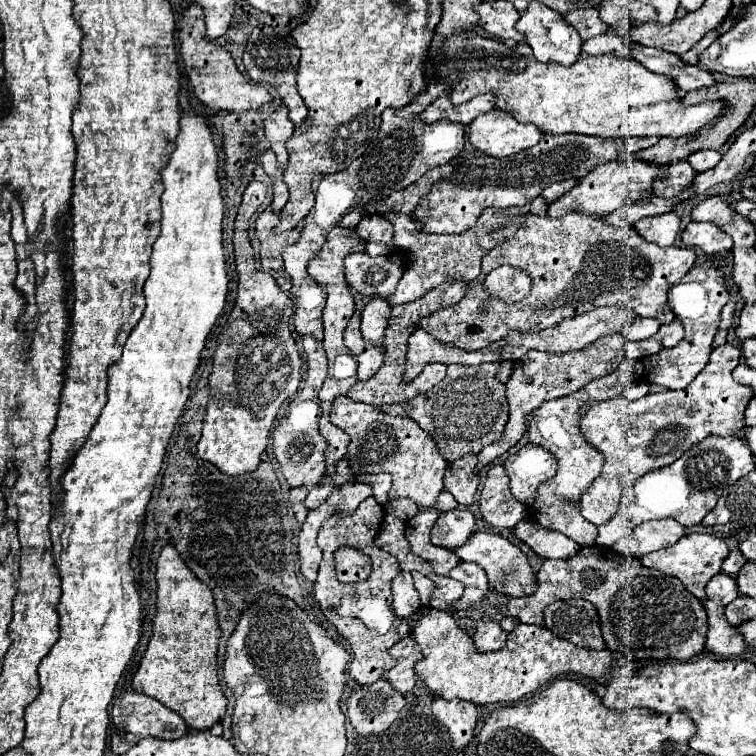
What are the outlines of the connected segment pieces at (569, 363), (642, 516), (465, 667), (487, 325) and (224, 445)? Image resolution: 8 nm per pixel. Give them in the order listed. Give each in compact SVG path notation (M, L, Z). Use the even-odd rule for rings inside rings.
M613 333L609 337L601 337L601 341L595 341L593 345L589 345L581 351L569 351L569 353L557 355L557 353L545 353L545 351L531 349L521 357L521 361L515 361L513 375L507 381L507 401L509 401L509 409L511 409L509 421L505 425L503 437L493 445L483 447L483 451L477 455L479 463L477 463L475 471L481 473L497 457L511 451L519 443L519 439L525 433L525 415L527 413L535 411L537 407L541 407L543 403L547 403L551 399L575 393L577 389L585 387L589 381L617 369L617 365L625 359L625 345L627 345L627 339L621 333Z
M709 437L697 451L687 451L675 463L651 471L639 477L633 485L623 489L619 511L603 525L599 525L597 545L611 547L621 537L629 535L641 521L673 517L683 527L695 527L701 523L701 517L713 509L727 485L733 485L737 479L745 477L755 469L755 459L749 447L737 437Z
M431 607L421 613L411 637L415 639L423 657L415 663L415 673L433 691L433 695L441 699L463 699L475 705L517 703L525 695L541 689L545 683L557 679L563 673L579 673L599 681L615 663L615 653L609 649L593 651L577 647L571 641L557 639L545 627L525 623L509 633L503 649L479 655L473 639L463 633L463 629L457 625L457 619L447 611Z
M575 211L559 219L531 215L515 237L503 241L483 257L481 275L477 281L469 283L465 299L421 319L421 327L433 333L439 341L477 351L503 339L513 329L547 329L567 317L577 317L605 305L625 305L625 309L633 309L639 317L653 317L667 325L675 321L667 307L667 291L687 275L695 259L697 255L693 249L687 249L685 261L683 249L649 243L639 237L633 227L609 225L599 215ZM501 265L521 267L531 275L533 285L529 297L513 305L487 297L483 279L489 271ZM655 271L669 271L669 275L655 275ZM473 285L481 287L481 307L473 307Z
M249 183L235 219L233 243L239 289L227 325L217 337L217 351L213 355L213 369L209 375L211 397L203 419L203 435L197 443L197 455L229 475L241 475L257 469L261 453L267 447L275 415L281 403L297 391L301 381L301 357L291 333L293 301L279 289L277 281L269 273L257 269L253 247L247 237L249 219L265 197L267 187L263 183Z

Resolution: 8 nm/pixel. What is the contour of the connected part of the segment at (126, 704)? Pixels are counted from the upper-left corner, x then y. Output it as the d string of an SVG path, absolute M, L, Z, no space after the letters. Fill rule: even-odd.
M125 693L113 701L111 707L111 751L115 755L127 753L137 741L145 737L159 737L159 739L179 739L187 733L185 721L179 713L167 709L161 701L151 699L141 693Z

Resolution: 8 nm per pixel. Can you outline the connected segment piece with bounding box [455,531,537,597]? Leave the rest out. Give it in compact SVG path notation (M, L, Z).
M477 531L473 533L473 537L469 537L469 541L463 547L457 547L455 553L459 555L461 561L481 565L489 577L489 587L497 593L503 593L509 597L523 597L523 595L531 595L537 589L537 575L527 555L503 535Z

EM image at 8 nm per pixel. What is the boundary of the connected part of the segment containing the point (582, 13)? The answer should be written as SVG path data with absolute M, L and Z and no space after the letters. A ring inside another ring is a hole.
M575 9L565 15L565 21L579 31L583 41L605 33L609 27L601 21L597 9Z

